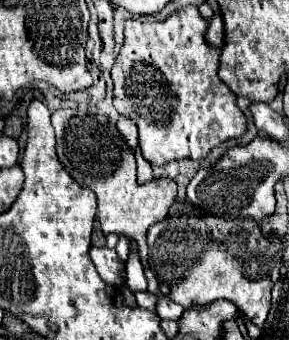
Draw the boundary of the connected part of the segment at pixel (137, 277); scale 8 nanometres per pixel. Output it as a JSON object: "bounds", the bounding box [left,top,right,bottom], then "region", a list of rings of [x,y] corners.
{"bounds":[126,255,148,293],"region":[[[132,255],[128,259],[128,265],[126,265],[126,277],[128,277],[128,287],[130,291],[138,293],[138,291],[146,291],[148,287],[148,281],[146,281],[146,275],[142,271],[142,265],[140,265],[140,259],[136,255]]]}

